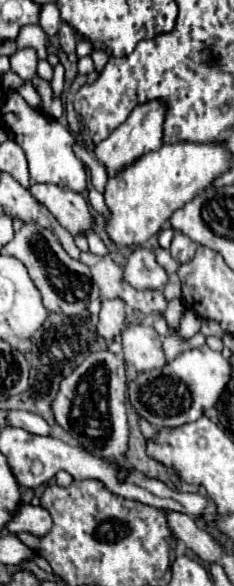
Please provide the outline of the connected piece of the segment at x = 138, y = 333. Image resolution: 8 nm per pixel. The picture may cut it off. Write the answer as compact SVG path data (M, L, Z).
M146 324L126 326L122 332L122 346L126 364L132 364L136 372L156 370L166 364L162 352L162 338L152 326Z

